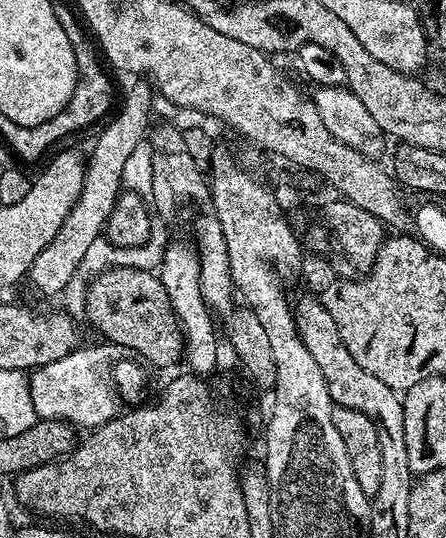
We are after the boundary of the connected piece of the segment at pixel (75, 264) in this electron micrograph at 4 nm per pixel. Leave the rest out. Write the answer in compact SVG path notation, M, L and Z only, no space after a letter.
M146 82L132 83L135 84L131 87L131 96L124 101L119 116L96 137L91 156L86 156L84 185L79 200L73 205L68 216L61 221L61 229L58 229L57 235L49 245L45 245L45 249L37 254L32 263L29 280L31 279L32 285L43 295L61 294L70 285L71 278L81 271L89 245L93 245L93 241L97 241L104 234L115 203L121 194L125 160L129 157L129 153L133 153L133 149L137 149L137 145L141 145L148 138L147 114L151 111L153 91Z

